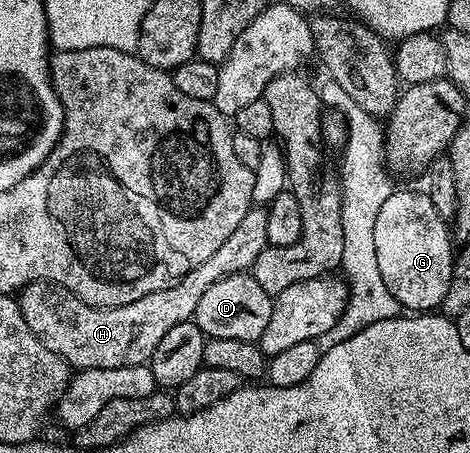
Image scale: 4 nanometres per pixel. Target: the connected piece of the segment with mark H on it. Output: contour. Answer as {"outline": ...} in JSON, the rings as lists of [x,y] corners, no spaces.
{"outline":[[[253,205],[242,217],[242,222],[238,224],[238,229],[226,237],[226,241],[220,246],[207,261],[202,261],[198,269],[190,269],[186,277],[182,277],[172,287],[158,289],[158,293],[146,293],[138,301],[130,301],[130,305],[121,307],[91,307],[89,303],[83,303],[74,293],[70,293],[65,287],[59,287],[56,283],[31,283],[19,292],[18,302],[22,317],[26,317],[26,325],[50,349],[50,353],[58,353],[68,362],[72,369],[114,369],[115,367],[125,367],[126,365],[142,365],[148,363],[152,358],[154,349],[158,349],[158,341],[174,329],[174,325],[182,325],[189,322],[195,316],[198,309],[198,301],[206,294],[206,289],[214,285],[214,281],[222,281],[222,277],[230,277],[241,273],[251,272],[254,261],[258,261],[258,253],[262,249],[269,247],[266,237],[266,217],[268,216],[267,206]]]}

